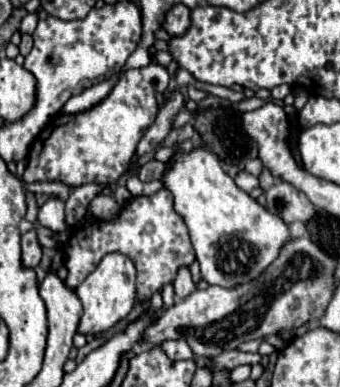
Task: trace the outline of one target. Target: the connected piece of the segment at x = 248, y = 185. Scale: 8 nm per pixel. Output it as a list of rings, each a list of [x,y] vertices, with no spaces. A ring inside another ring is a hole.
[[[245,171],[237,173],[235,183],[237,183],[237,187],[239,187],[239,189],[243,189],[243,191],[247,191],[247,193],[249,193],[251,189],[259,187],[259,179],[257,179],[257,177],[253,177],[251,173],[245,173]]]

